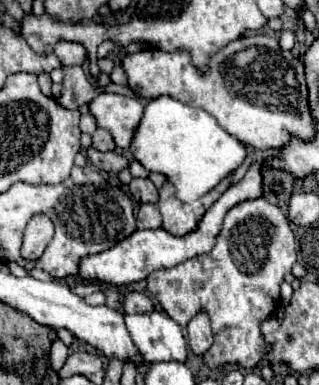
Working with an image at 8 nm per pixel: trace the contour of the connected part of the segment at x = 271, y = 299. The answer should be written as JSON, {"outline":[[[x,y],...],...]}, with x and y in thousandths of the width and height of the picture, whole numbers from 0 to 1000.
{"outline":[[[809,512],[759,522],[708,553],[665,652],[533,699],[476,704],[458,730],[464,756],[564,849],[583,849],[621,813],[652,813],[671,891],[646,912],[639,943],[658,958],[702,948],[796,958],[834,912],[815,834],[878,792],[878,735],[922,683],[928,636],[897,553]]]}

